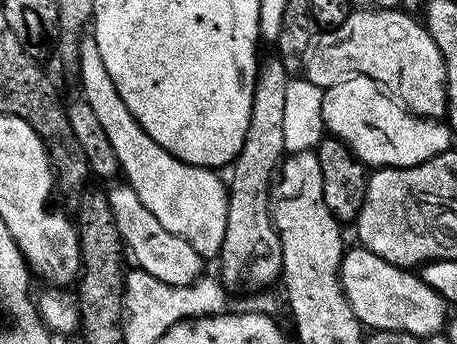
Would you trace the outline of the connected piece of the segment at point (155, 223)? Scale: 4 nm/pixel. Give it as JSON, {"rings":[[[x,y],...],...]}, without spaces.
{"rings":[[[128,184],[120,185],[108,188],[107,195],[119,236],[122,237],[128,253],[130,255],[133,253],[133,258],[137,261],[134,263],[140,270],[150,273],[164,284],[175,286],[193,284],[202,273],[201,255],[195,252],[195,248],[191,248],[191,244],[187,244],[187,240],[183,240],[183,236],[167,232],[167,228],[163,228],[163,224],[159,224],[159,220],[155,220],[155,216],[151,216],[147,208],[143,208],[139,196],[135,196],[135,192]]]}

